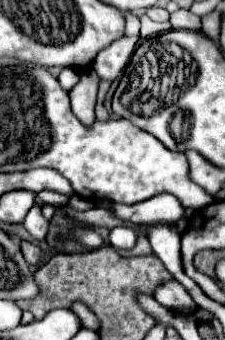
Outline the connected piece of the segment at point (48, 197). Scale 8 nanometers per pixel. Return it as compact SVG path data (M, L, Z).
M44 190L37 194L37 197L44 203L44 204L50 204L54 206L64 206L70 199L70 197L66 197L65 195Z

